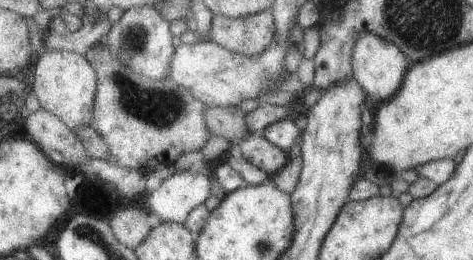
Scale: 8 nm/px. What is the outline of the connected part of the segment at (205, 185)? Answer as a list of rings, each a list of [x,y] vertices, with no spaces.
[[[178,169],[160,187],[146,195],[142,204],[160,217],[160,221],[185,224],[196,207],[212,196],[213,179],[194,170]]]

